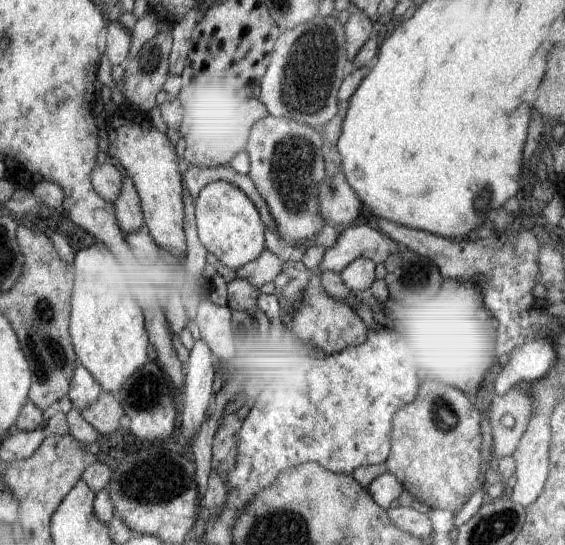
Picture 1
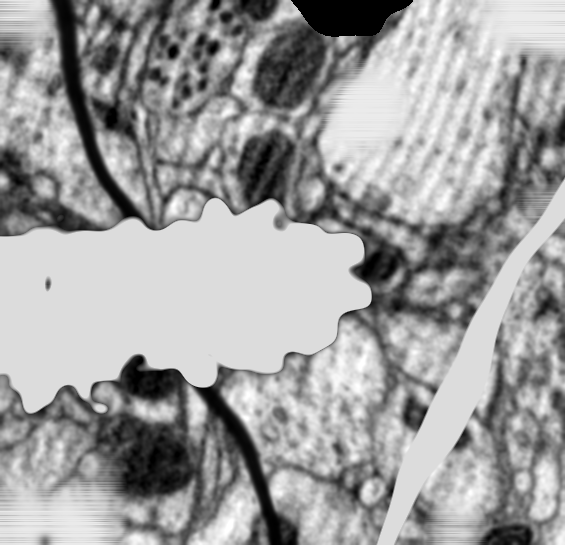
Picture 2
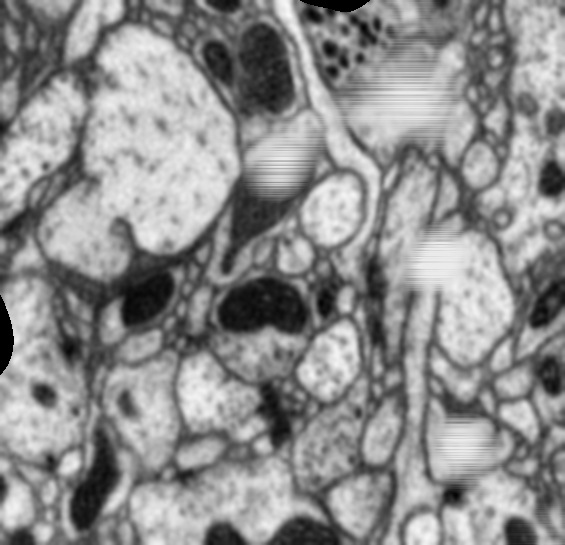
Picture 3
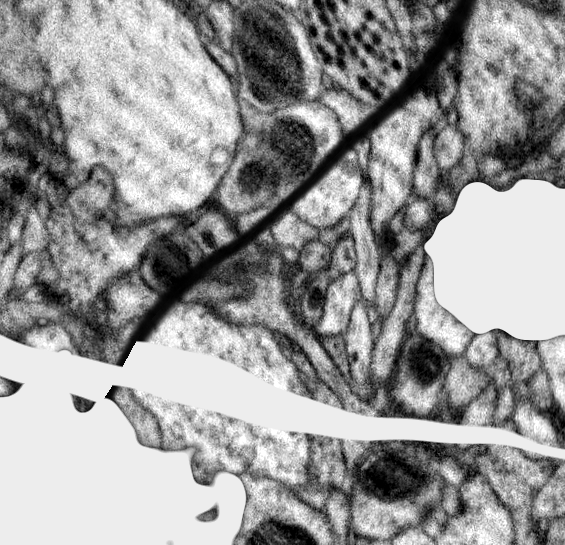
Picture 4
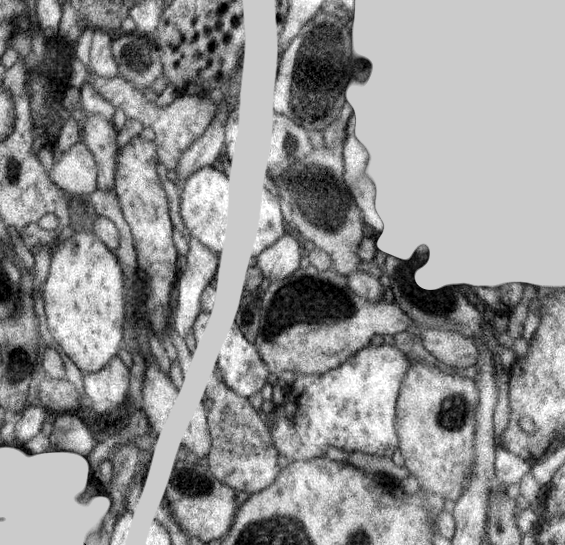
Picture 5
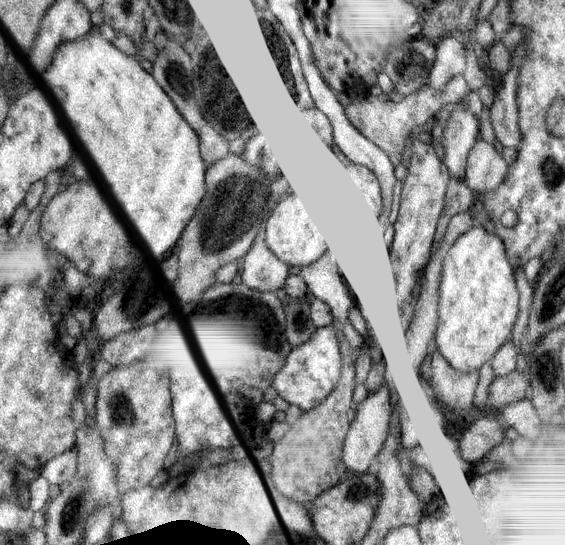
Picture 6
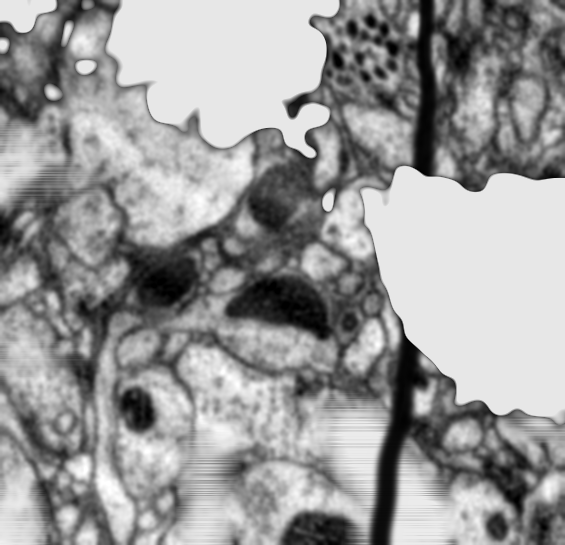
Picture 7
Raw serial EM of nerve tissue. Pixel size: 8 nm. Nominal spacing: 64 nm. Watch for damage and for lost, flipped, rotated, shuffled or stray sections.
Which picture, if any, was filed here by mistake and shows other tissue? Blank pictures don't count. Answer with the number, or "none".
none

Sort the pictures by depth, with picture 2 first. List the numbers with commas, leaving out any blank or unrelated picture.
2, 1, 4, 7, 5, 6, 3

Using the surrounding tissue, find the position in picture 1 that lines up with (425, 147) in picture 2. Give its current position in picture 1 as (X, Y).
(446, 152)

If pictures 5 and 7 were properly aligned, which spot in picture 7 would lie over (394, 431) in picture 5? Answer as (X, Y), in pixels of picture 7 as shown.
(196, 430)

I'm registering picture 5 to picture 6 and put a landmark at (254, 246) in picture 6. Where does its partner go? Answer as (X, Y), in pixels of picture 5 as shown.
(292, 233)

